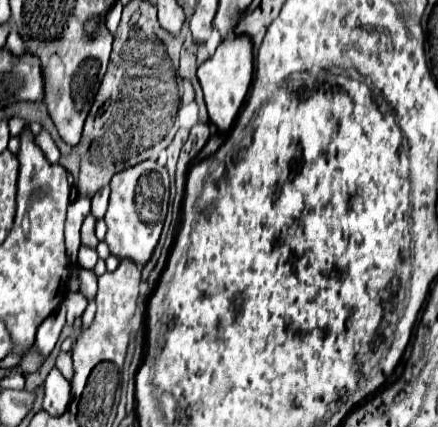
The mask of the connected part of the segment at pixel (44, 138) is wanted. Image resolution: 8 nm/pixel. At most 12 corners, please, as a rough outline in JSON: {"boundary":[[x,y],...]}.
{"boundary":[[42,129],[36,137],[36,145],[58,163],[60,149],[50,134]]}

